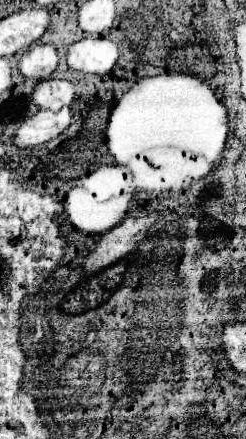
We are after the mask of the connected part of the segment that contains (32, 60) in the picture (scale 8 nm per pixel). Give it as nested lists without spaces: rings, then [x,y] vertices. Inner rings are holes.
[[[32,45],[22,59],[18,61],[18,71],[24,77],[32,77],[36,81],[48,79],[58,67],[60,55],[52,45]]]

